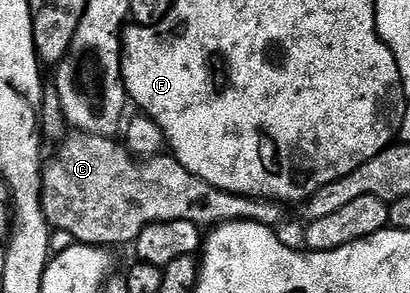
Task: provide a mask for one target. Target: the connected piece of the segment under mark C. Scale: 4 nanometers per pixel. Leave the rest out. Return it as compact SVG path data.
M69 134L55 155L53 163L45 162L42 167L40 201L49 224L55 230L72 233L77 243L105 249L112 249L115 243L132 245L146 225L162 221L190 221L201 229L211 229L221 223L234 221L250 221L275 228L280 219L281 204L271 199L251 199L248 195L235 195L218 189L194 177L194 173L186 170L168 153L153 155L141 161L115 138L106 135Z

